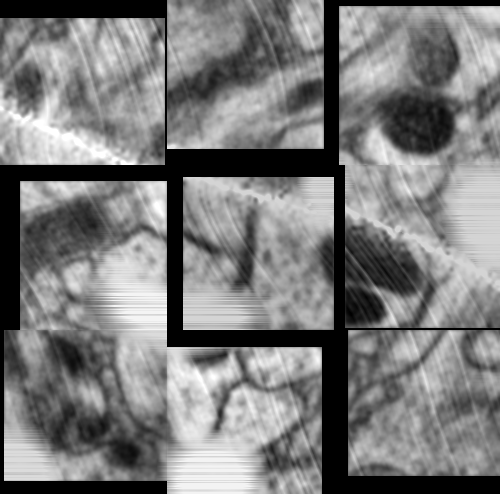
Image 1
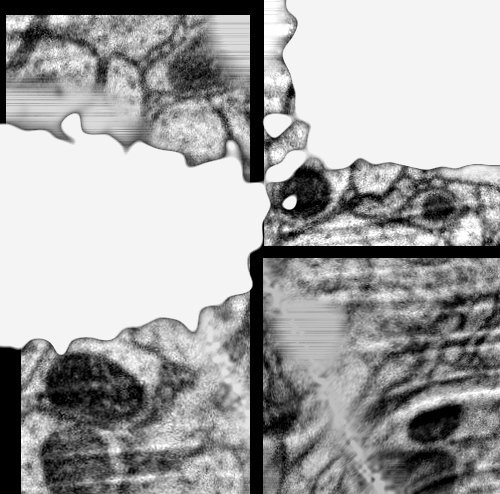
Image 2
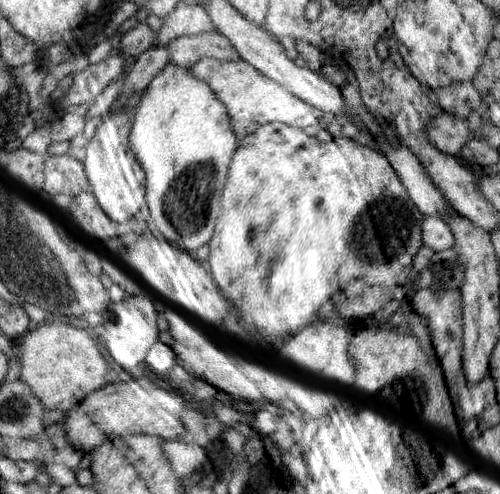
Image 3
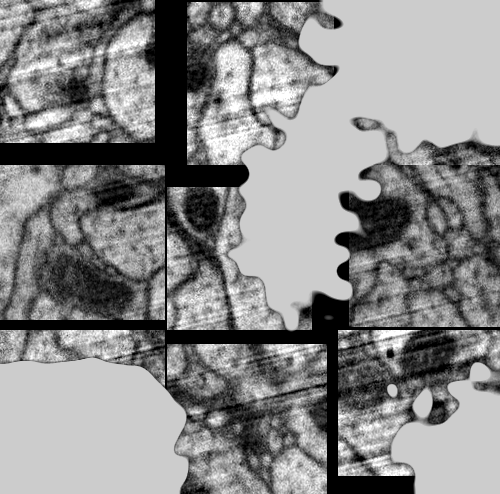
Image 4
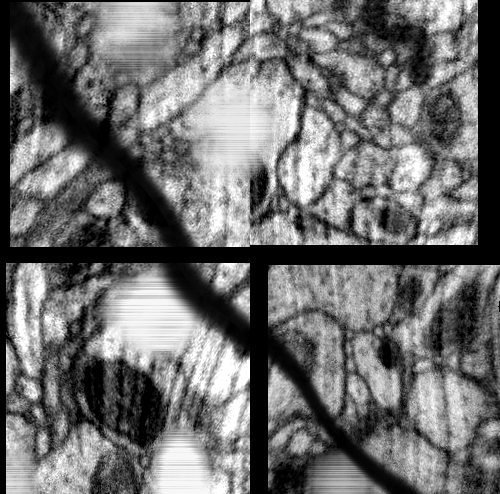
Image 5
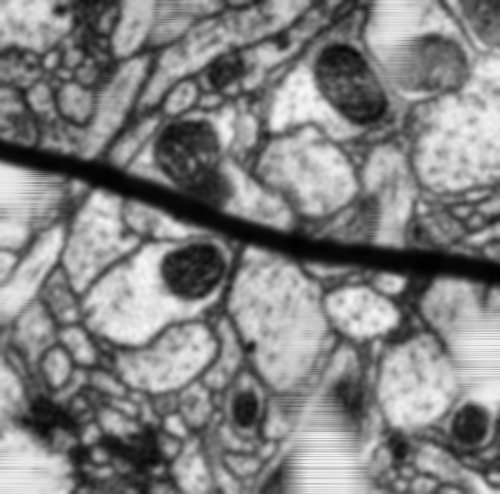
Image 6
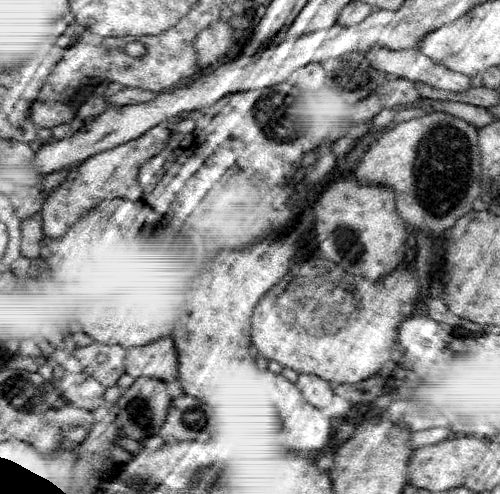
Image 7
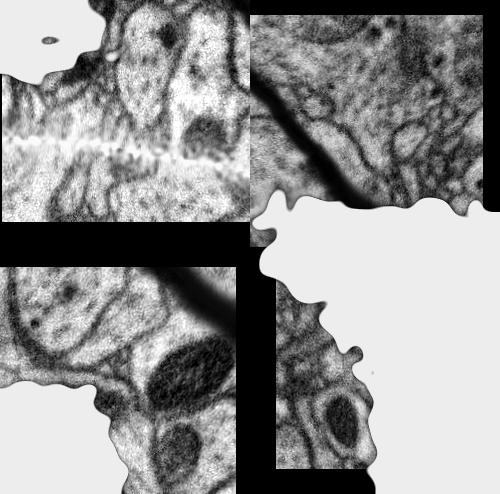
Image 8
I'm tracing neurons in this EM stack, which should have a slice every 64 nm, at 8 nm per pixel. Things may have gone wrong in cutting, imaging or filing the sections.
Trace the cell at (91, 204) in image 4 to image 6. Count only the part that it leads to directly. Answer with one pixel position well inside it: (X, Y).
(281, 414)

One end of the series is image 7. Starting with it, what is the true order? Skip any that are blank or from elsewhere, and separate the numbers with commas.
7, 5, 3, 6, 2, 1, 8, 4

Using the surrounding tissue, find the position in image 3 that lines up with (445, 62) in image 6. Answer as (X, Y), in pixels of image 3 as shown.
(420, 465)

